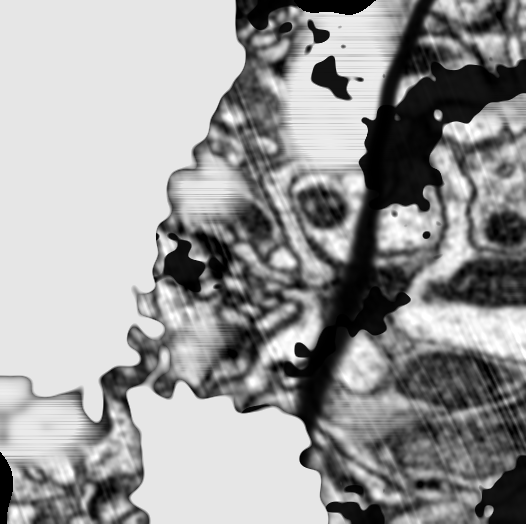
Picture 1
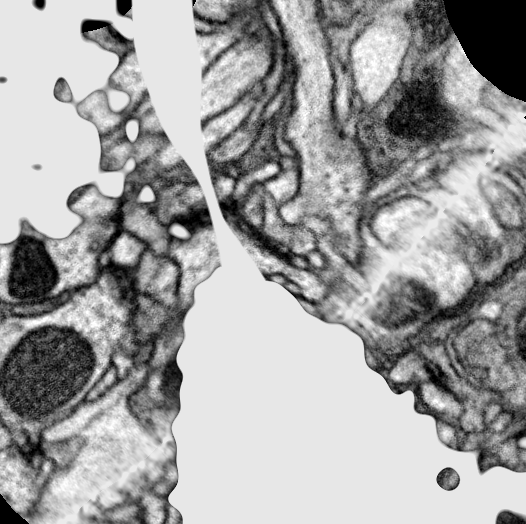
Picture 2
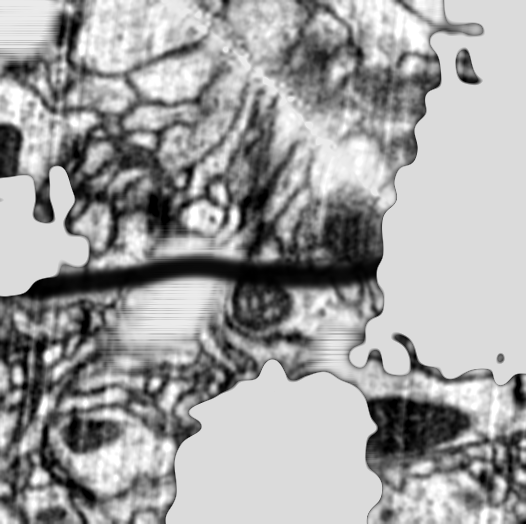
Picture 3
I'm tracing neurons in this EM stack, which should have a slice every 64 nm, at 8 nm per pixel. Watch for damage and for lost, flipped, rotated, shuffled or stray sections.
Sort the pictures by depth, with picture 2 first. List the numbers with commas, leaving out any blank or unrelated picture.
2, 3, 1

